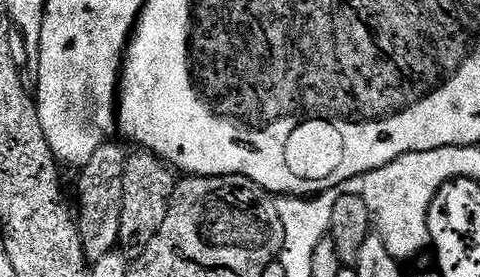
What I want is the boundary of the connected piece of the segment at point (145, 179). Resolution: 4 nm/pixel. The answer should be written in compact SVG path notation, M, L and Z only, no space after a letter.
M144 149L133 150L137 151L130 150L123 165L123 221L119 224L119 247L129 257L141 255L151 245L151 237L159 233L159 225L167 217L173 190L179 182L174 168L158 155Z

